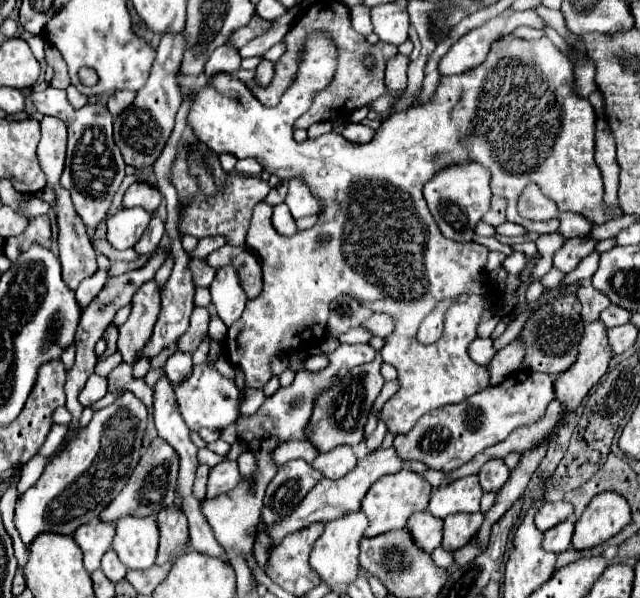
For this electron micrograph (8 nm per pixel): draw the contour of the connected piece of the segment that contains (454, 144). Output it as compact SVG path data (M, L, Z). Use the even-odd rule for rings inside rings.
M313 31L305 39L293 83L281 97L279 105L273 109L263 107L247 89L247 85L227 73L215 75L209 83L203 73L199 77L183 77L181 73L177 75L181 87L187 87L191 93L195 91L193 107L187 115L187 125L193 129L195 137L203 145L207 145L217 155L231 153L237 159L253 157L265 171L277 175L281 181L299 179L323 205L319 221L307 231L297 231L293 237L283 237L273 229L271 206L261 201L254 207L251 229L247 233L247 247L255 251L255 255L259 255L261 259L263 293L257 299L247 301L241 319L228 328L227 339L224 341L227 346L225 351L229 354L226 356L232 365L243 369L247 387L263 387L273 377L269 369L271 357L287 351L289 343L297 343L305 349L319 343L323 339L323 327L329 319L331 301L339 293L349 293L359 303L367 305L371 311L387 313L395 319L395 329L385 337L383 361L397 369L399 391L383 405L381 419L391 433L409 433L411 427L425 413L447 403L459 403L473 393L479 393L489 387L487 367L471 361L467 347L477 337L477 325L483 315L483 309L495 301L495 295L487 281L489 249L477 243L459 243L443 237L425 205L421 185L429 181L429 177L433 177L437 169L443 169L451 163L467 161L471 157L493 173L491 191L493 195L507 199L507 221L517 223L527 231L555 233L559 229L559 219L529 221L519 217L517 199L525 185L531 181L535 181L541 191L557 203L559 211L579 213L587 217L593 225L603 225L611 219L617 219L623 215L623 211L619 207L609 207L603 201L603 179L593 159L593 107L587 99L575 97L575 93L571 93L571 81L575 79L571 77L571 61L567 61L567 57L547 37L541 37L537 41L525 41L507 35L499 39L479 67L461 75L443 77L435 97L429 103L391 115L387 121L381 123L373 141L365 145L351 143L343 135L321 135L317 139L305 139L301 143L295 141L295 119L310 108L317 92L333 81L335 69L337 43L327 31ZM511 65L533 65L533 71L521 85L513 87L513 79L509 79L505 73ZM461 293L467 293L469 301L455 301ZM443 299L453 301L445 317L443 337L433 345L421 345L415 337L419 323Z

